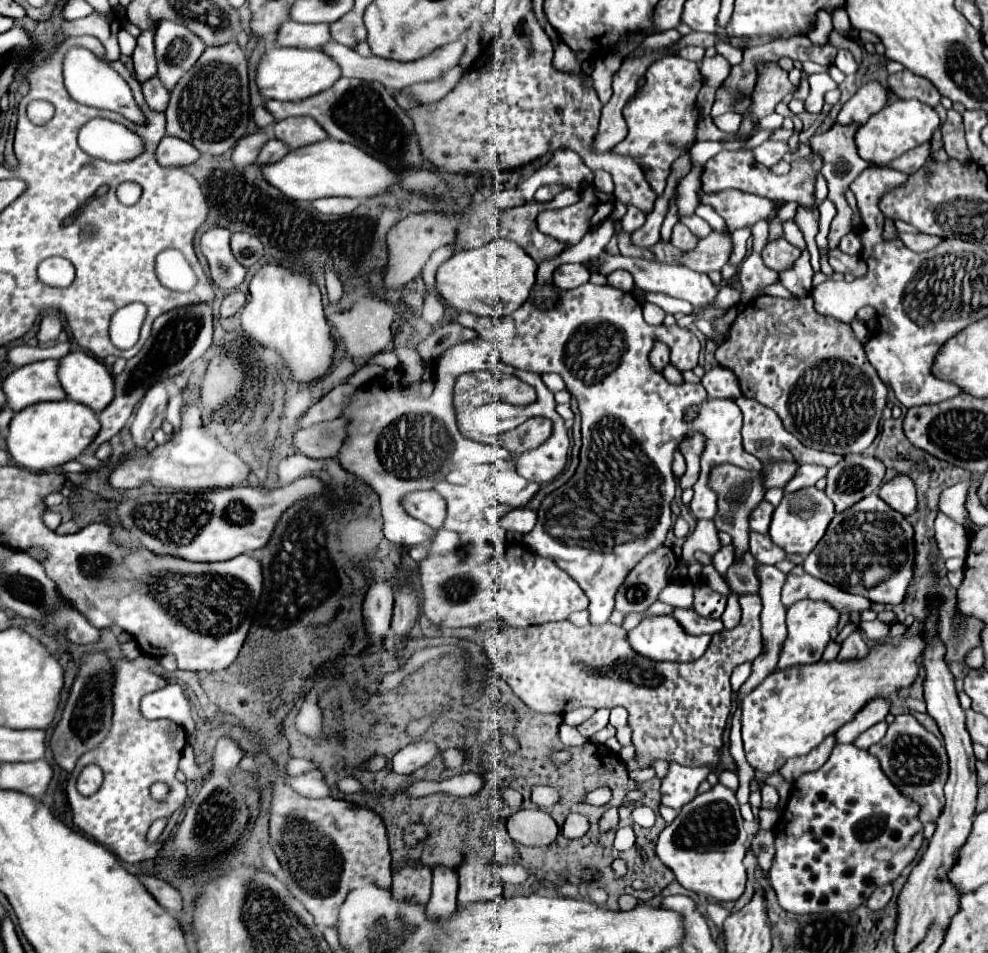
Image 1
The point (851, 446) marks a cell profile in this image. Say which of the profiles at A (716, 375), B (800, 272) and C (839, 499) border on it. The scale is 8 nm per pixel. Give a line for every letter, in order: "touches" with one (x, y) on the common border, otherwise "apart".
A: touches (735, 376)
B: touches (801, 297)
C: touches (853, 453)

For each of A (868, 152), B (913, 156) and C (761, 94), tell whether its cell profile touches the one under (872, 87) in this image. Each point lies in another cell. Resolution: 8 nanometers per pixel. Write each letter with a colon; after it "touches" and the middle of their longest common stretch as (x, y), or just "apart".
A: touches (873, 114)
B: apart
C: apart

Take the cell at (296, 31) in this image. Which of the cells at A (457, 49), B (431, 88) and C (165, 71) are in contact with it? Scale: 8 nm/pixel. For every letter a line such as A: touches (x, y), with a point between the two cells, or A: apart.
A: touches (324, 42)
B: apart
C: apart

